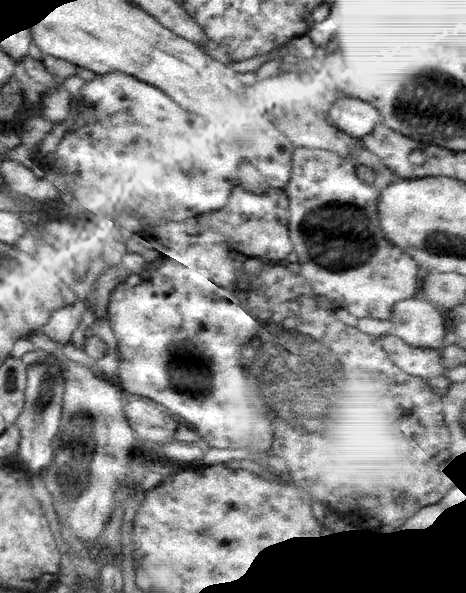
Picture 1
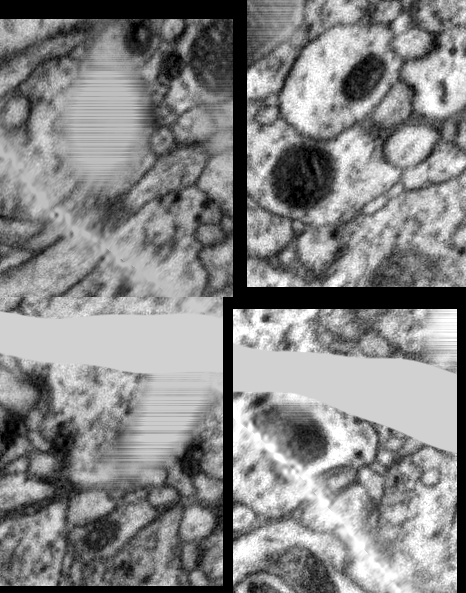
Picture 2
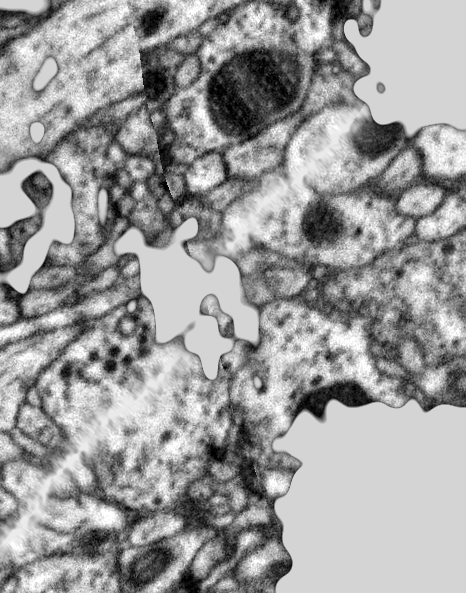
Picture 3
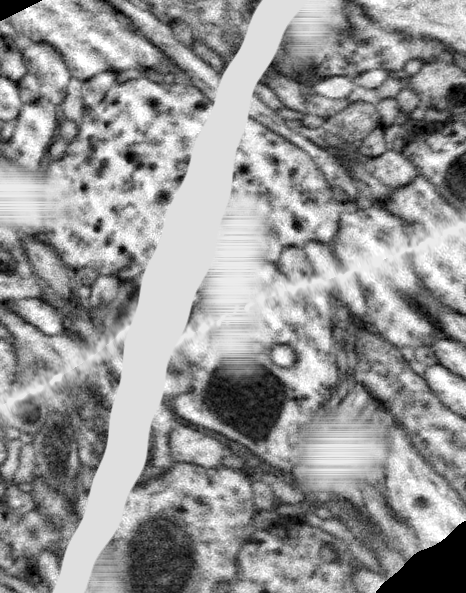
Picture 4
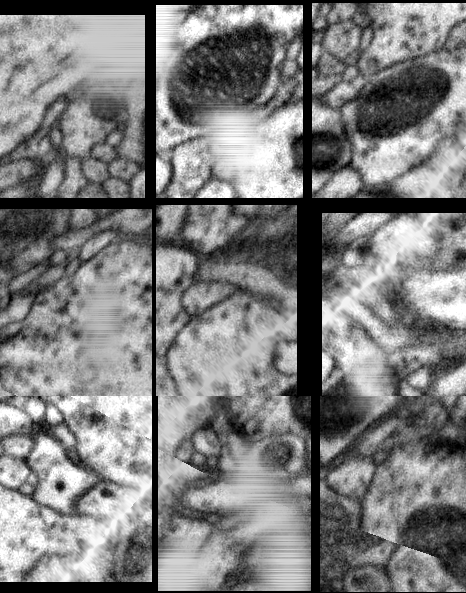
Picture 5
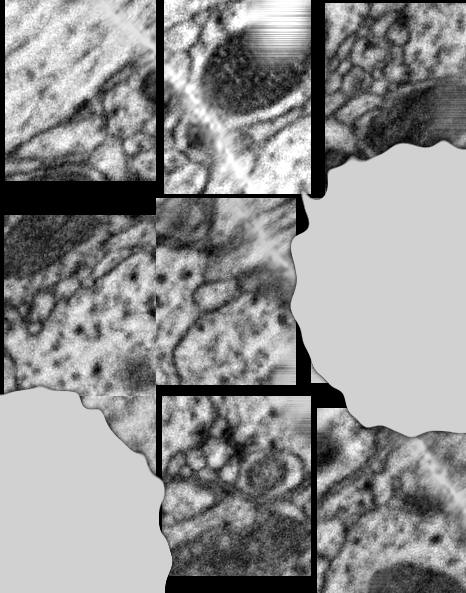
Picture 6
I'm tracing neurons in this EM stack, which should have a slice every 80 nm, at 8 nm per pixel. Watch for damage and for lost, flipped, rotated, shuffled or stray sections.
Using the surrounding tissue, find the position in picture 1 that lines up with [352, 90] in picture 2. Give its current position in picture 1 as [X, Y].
[429, 241]

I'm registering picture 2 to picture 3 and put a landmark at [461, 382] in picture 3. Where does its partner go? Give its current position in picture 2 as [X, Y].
[420, 348]

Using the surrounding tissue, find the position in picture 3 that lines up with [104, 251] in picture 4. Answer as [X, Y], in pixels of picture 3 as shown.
[193, 464]

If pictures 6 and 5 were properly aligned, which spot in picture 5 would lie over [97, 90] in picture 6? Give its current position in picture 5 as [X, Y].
[51, 119]

